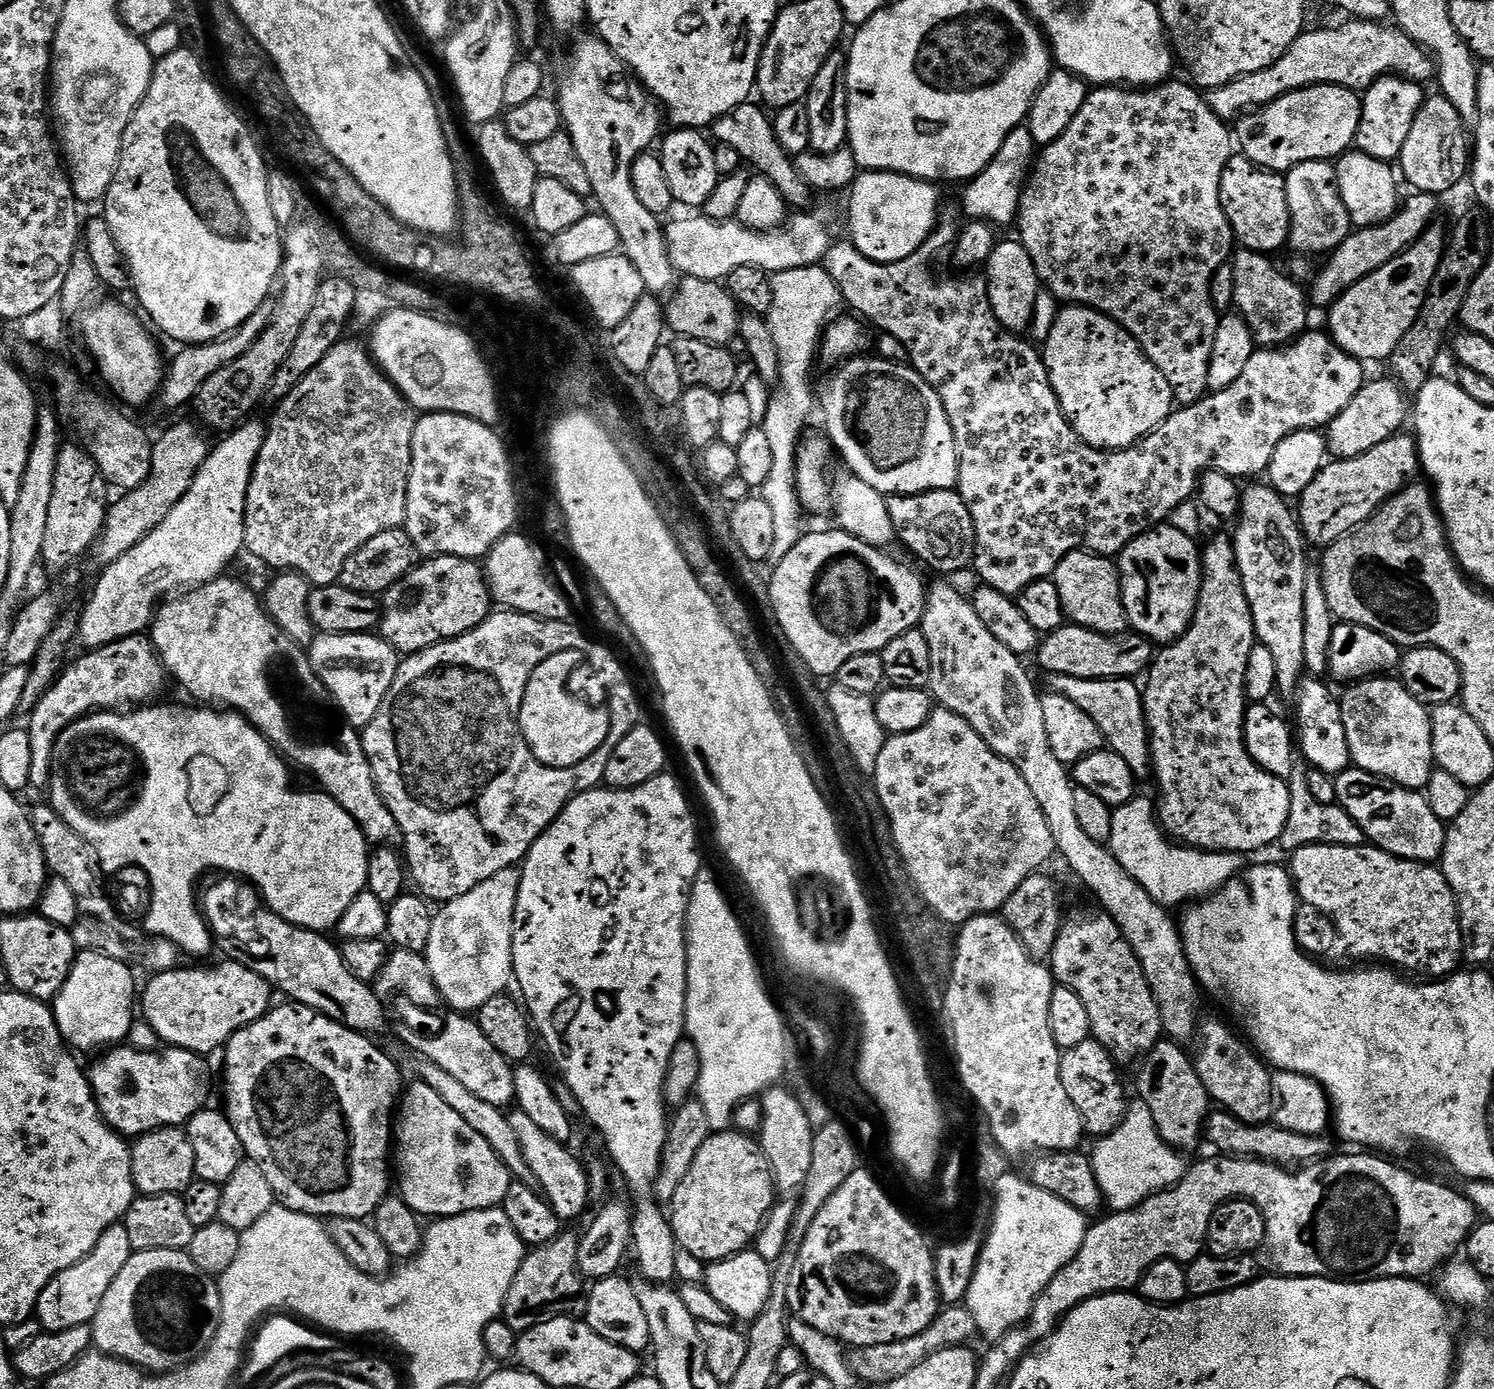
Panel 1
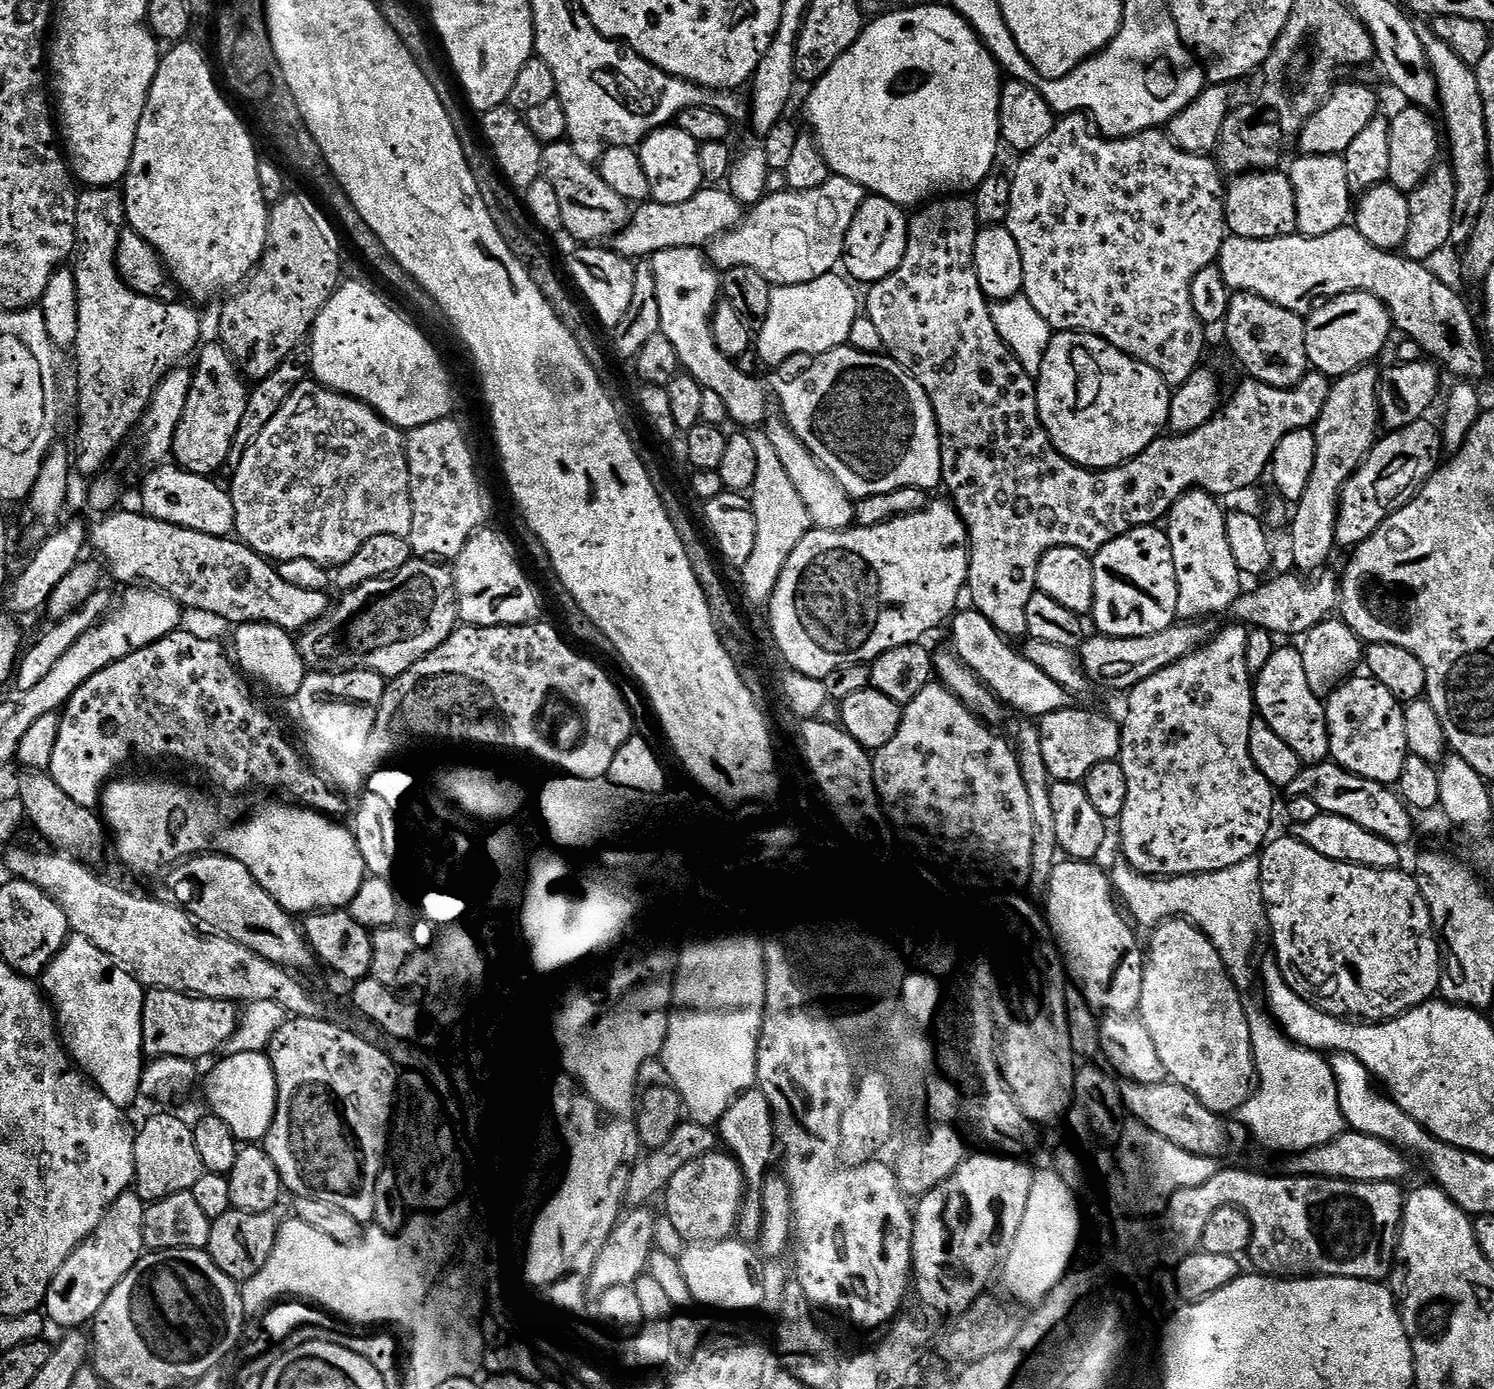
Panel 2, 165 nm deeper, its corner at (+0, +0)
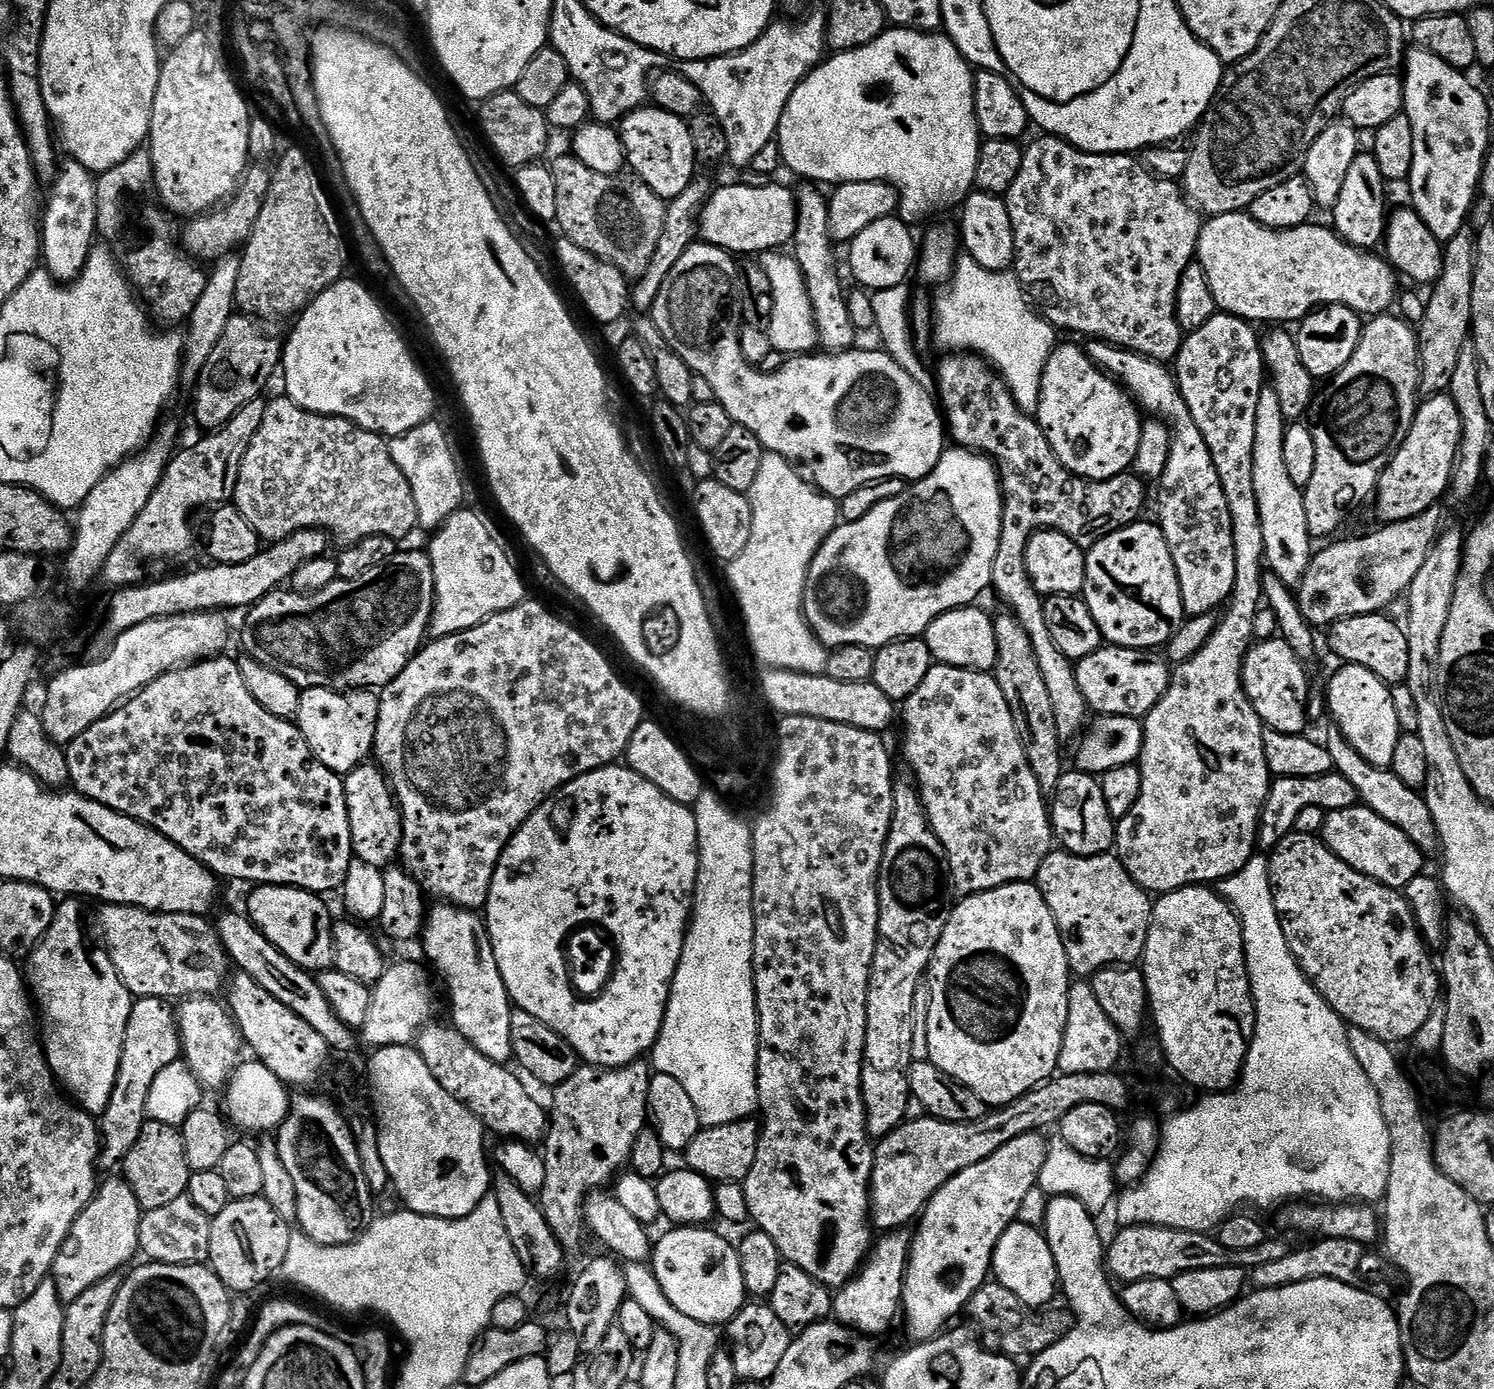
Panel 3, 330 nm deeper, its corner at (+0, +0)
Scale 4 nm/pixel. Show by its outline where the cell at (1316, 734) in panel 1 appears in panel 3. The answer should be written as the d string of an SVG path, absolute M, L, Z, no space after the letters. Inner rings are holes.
M1283 638L1262 640L1249 648L1242 670L1244 693L1271 731L1295 736L1305 731L1304 723L1310 720L1310 691L1304 668L1305 661L1297 658Z

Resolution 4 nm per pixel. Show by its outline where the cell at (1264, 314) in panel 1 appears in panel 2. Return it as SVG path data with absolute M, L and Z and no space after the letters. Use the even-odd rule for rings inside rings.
M1238 292L1230 302L1222 331L1232 343L1232 352L1240 359L1247 375L1275 388L1294 388L1310 371L1308 362L1308 325L1305 317L1291 312L1256 292Z

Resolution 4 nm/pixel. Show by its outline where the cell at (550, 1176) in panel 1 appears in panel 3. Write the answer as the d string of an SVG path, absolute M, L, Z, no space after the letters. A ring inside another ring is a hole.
M448 1022L425 1024L420 1029L414 1044L420 1057L426 1062L426 1066L430 1066L430 1074L434 1074L434 1078L438 1078L442 1090L446 1090L455 1100L466 1105L479 1118L481 1124L489 1133L497 1132L497 1137L522 1140L524 1143L533 1146L539 1145L543 1141L550 1123L549 1113L546 1111L545 1105L543 1108L528 1093L527 1086L511 1072L511 1067L490 1062L490 1058L486 1058L486 1054L474 1050L474 1046L470 1046L470 1042L466 1042L466 1038L462 1038L458 1029L452 1027L451 1023Z

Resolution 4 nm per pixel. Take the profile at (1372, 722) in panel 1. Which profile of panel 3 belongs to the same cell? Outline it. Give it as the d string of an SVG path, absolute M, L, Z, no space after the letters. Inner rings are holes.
M1345 663L1332 676L1326 691L1326 708L1332 712L1331 723L1340 729L1346 738L1366 762L1375 768L1391 769L1394 762L1394 749L1398 747L1402 729L1398 722L1398 714L1394 711L1392 688L1380 680L1370 670L1357 664Z

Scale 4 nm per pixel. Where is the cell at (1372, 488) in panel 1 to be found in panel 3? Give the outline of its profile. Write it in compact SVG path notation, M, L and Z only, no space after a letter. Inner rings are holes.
M1432 394L1428 400L1416 409L1416 417L1412 419L1412 425L1408 431L1408 437L1402 442L1398 454L1386 466L1376 483L1374 501L1376 500L1376 512L1381 516L1384 524L1393 524L1414 518L1422 514L1428 508L1437 503L1436 500L1443 492L1449 491L1452 482L1452 470L1456 467L1456 461L1460 454L1460 439L1462 438L1462 418L1458 414L1458 406L1447 394Z

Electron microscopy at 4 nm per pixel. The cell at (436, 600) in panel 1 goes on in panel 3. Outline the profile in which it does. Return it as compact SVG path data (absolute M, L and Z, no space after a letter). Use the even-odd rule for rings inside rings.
M397 551L395 556L391 556L382 566L374 566L374 570L366 570L353 580L336 579L332 584L321 583L313 592L284 592L288 590L277 590L270 595L262 597L258 603L247 609L244 620L244 648L248 651L247 655L258 664L265 664L278 674L286 674L290 682L294 682L300 689L305 688L336 688L337 686L347 686L352 690L382 690L402 670L411 662L412 657L424 647L426 637L429 635L432 626L432 611L436 605L436 587L434 586L434 570L428 557L427 551L404 552Z

